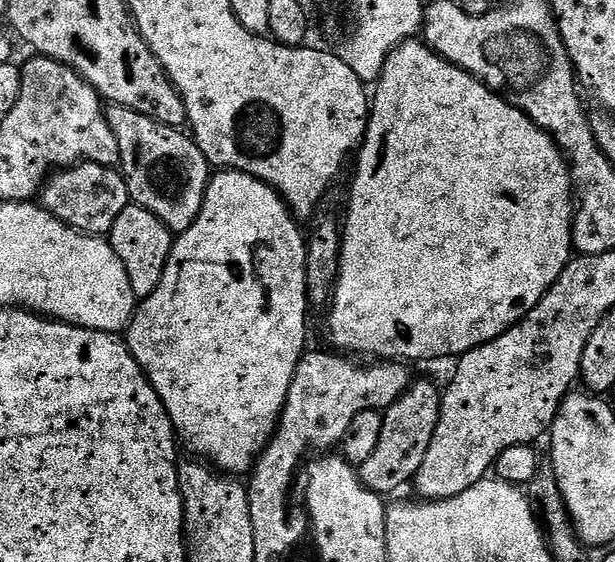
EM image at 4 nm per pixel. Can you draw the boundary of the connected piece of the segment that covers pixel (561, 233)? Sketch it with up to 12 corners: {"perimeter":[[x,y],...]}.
{"perimeter":[[386,58],[328,336],[459,358],[573,259],[552,135]]}

